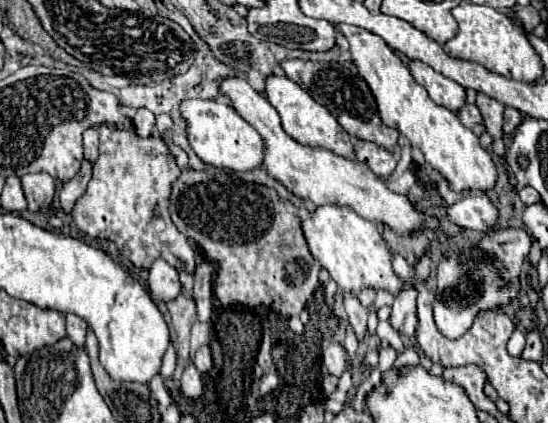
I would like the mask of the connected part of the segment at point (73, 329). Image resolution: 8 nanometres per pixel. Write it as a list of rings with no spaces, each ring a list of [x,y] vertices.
[[[71,312],[65,314],[65,320],[67,320],[67,336],[69,336],[69,338],[79,346],[79,348],[83,348],[83,344],[85,344],[87,322],[85,322],[83,318],[71,314]]]

